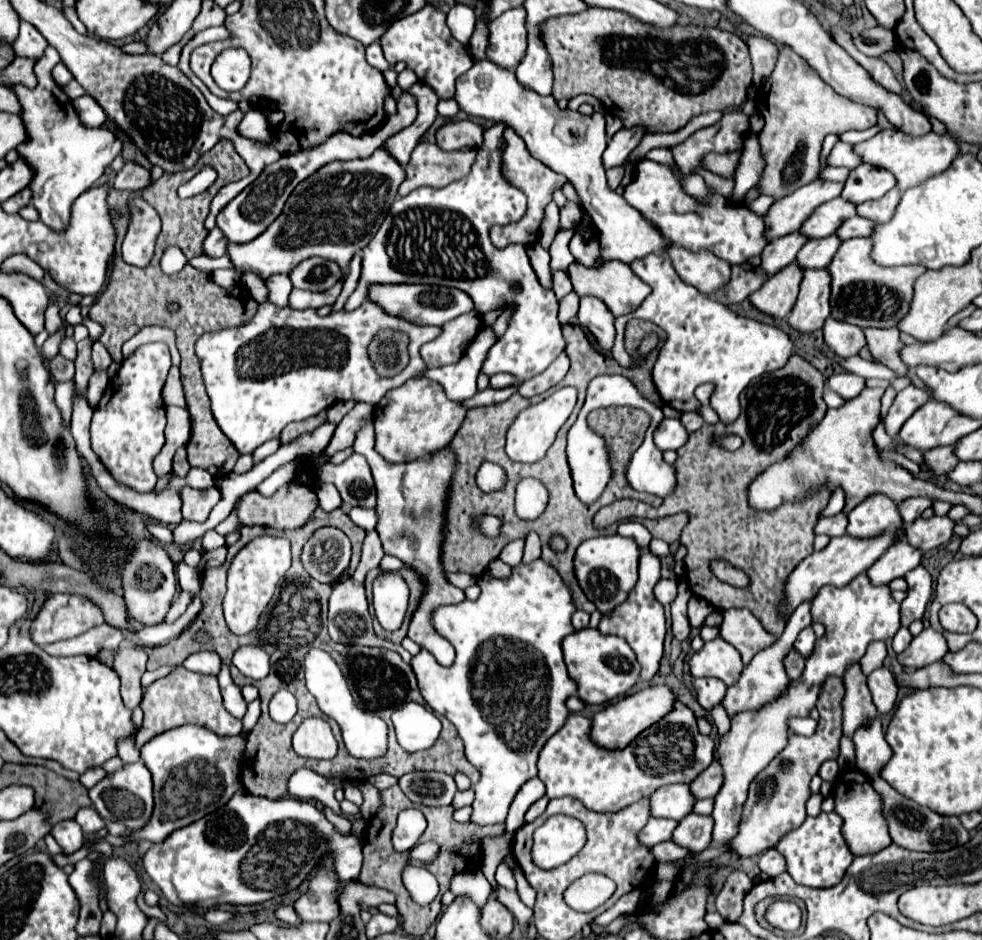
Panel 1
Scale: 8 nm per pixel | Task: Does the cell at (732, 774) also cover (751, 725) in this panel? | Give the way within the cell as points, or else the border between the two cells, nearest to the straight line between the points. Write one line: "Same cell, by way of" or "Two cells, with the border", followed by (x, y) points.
Same cell, by way of (737, 754)

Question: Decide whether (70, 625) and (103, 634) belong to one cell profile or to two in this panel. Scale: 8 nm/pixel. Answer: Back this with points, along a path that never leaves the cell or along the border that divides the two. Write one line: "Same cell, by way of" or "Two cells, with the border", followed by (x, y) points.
Two cells, with the border (43, 647), (60, 642), (61, 640), (76, 638), (83, 634), (83, 632), (105, 623)

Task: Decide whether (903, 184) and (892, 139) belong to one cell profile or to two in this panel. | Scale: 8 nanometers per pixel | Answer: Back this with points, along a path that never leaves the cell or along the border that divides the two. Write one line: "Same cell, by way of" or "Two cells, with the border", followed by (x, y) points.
Same cell, by way of (909, 161)

